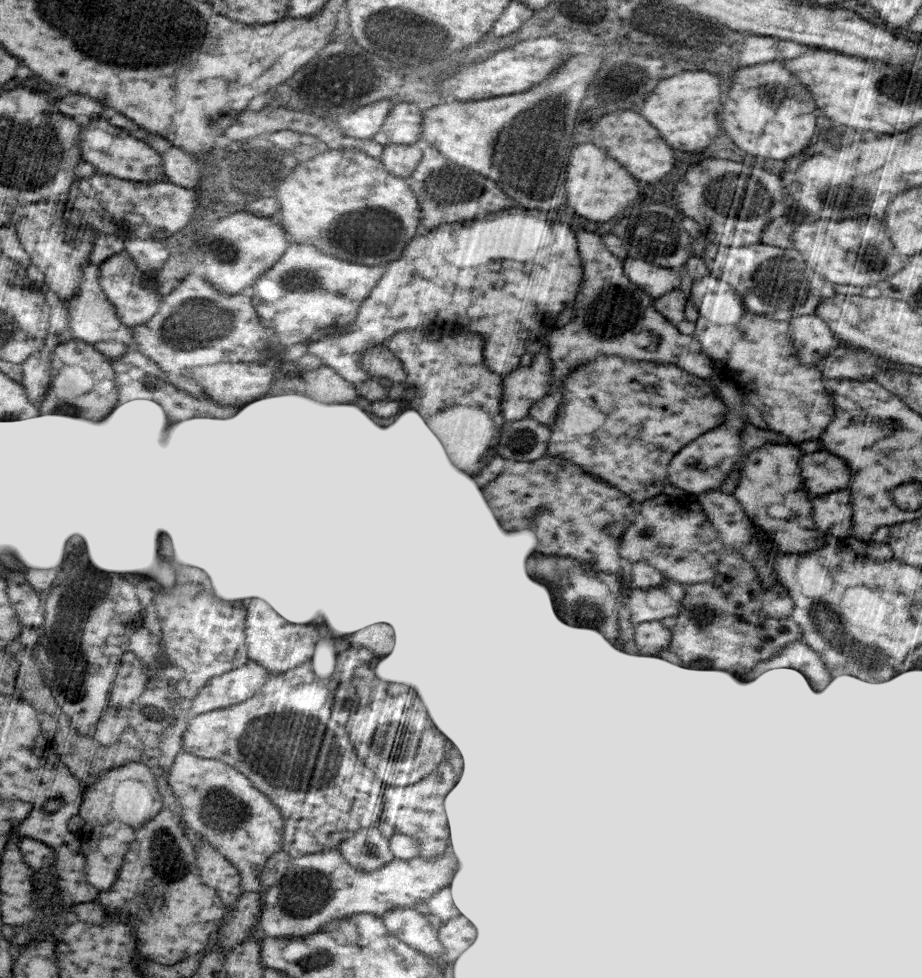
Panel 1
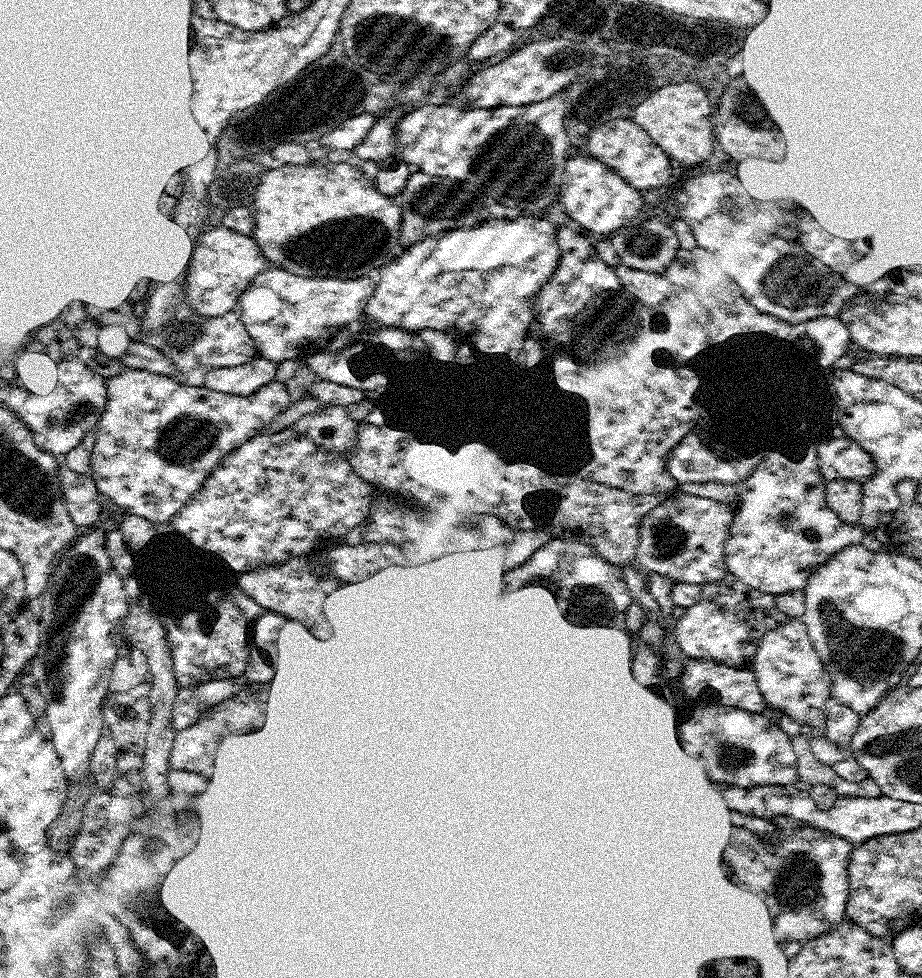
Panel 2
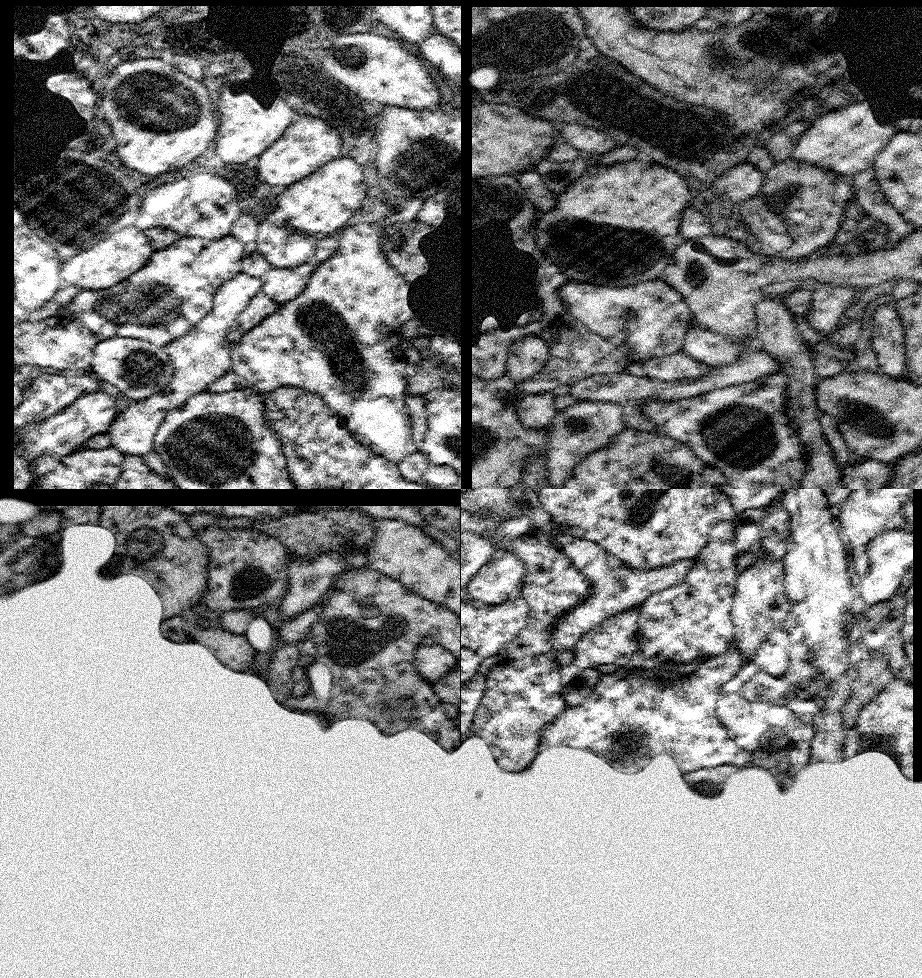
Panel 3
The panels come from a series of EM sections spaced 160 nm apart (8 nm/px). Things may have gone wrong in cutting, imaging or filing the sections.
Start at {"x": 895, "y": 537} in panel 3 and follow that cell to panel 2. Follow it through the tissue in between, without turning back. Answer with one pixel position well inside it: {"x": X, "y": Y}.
{"x": 0, "y": 564}

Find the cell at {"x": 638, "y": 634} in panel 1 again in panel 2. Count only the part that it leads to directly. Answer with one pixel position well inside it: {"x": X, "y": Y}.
{"x": 641, "y": 595}

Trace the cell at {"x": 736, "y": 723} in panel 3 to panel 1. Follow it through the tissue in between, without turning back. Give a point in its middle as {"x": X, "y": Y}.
{"x": 239, "y": 685}

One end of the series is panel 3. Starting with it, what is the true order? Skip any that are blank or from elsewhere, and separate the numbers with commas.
3, 2, 1

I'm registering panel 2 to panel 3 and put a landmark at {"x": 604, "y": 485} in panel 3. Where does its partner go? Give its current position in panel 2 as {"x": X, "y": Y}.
{"x": 319, "y": 486}

